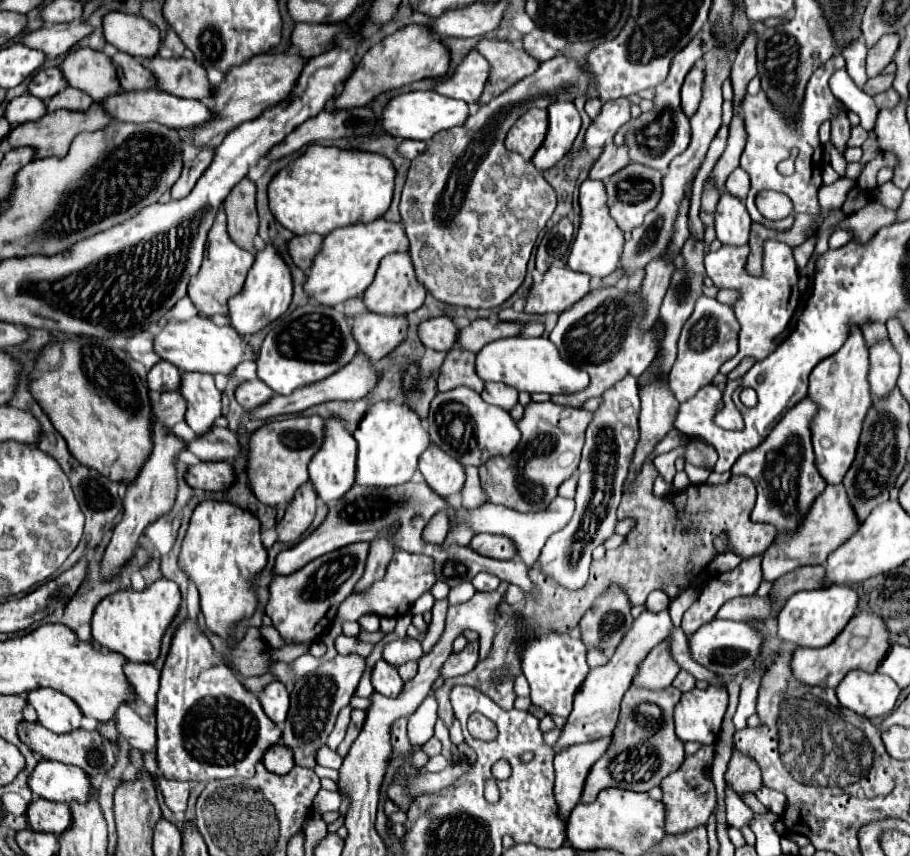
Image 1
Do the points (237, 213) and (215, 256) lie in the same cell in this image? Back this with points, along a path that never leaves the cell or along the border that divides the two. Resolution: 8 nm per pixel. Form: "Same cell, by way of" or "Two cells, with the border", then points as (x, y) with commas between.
Two cells, with the border (222, 207), (227, 215), (227, 230), (232, 241), (242, 249), (250, 252)

